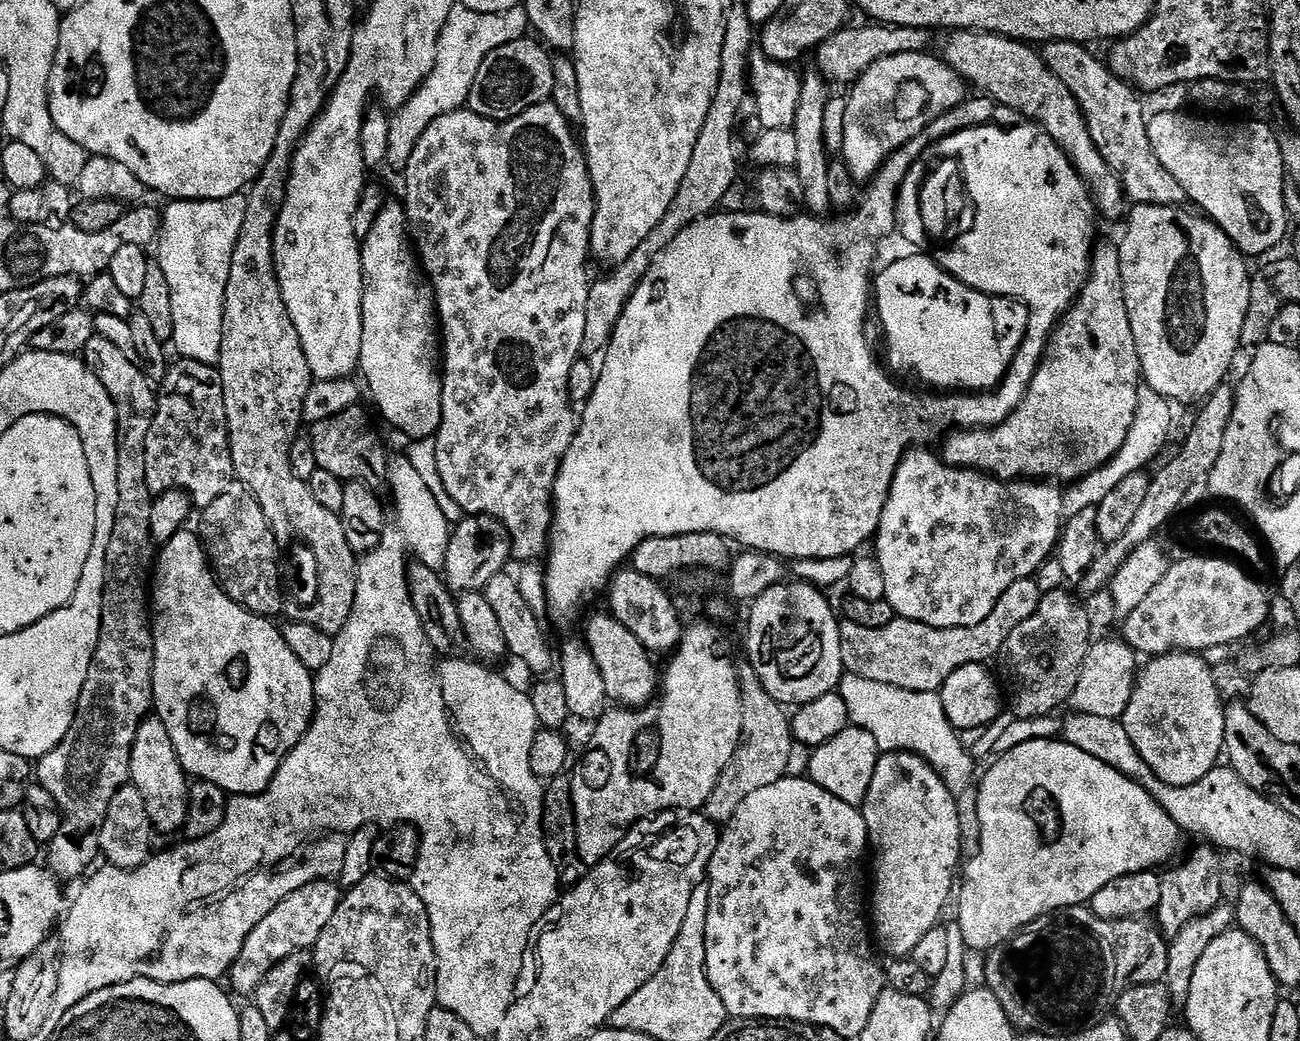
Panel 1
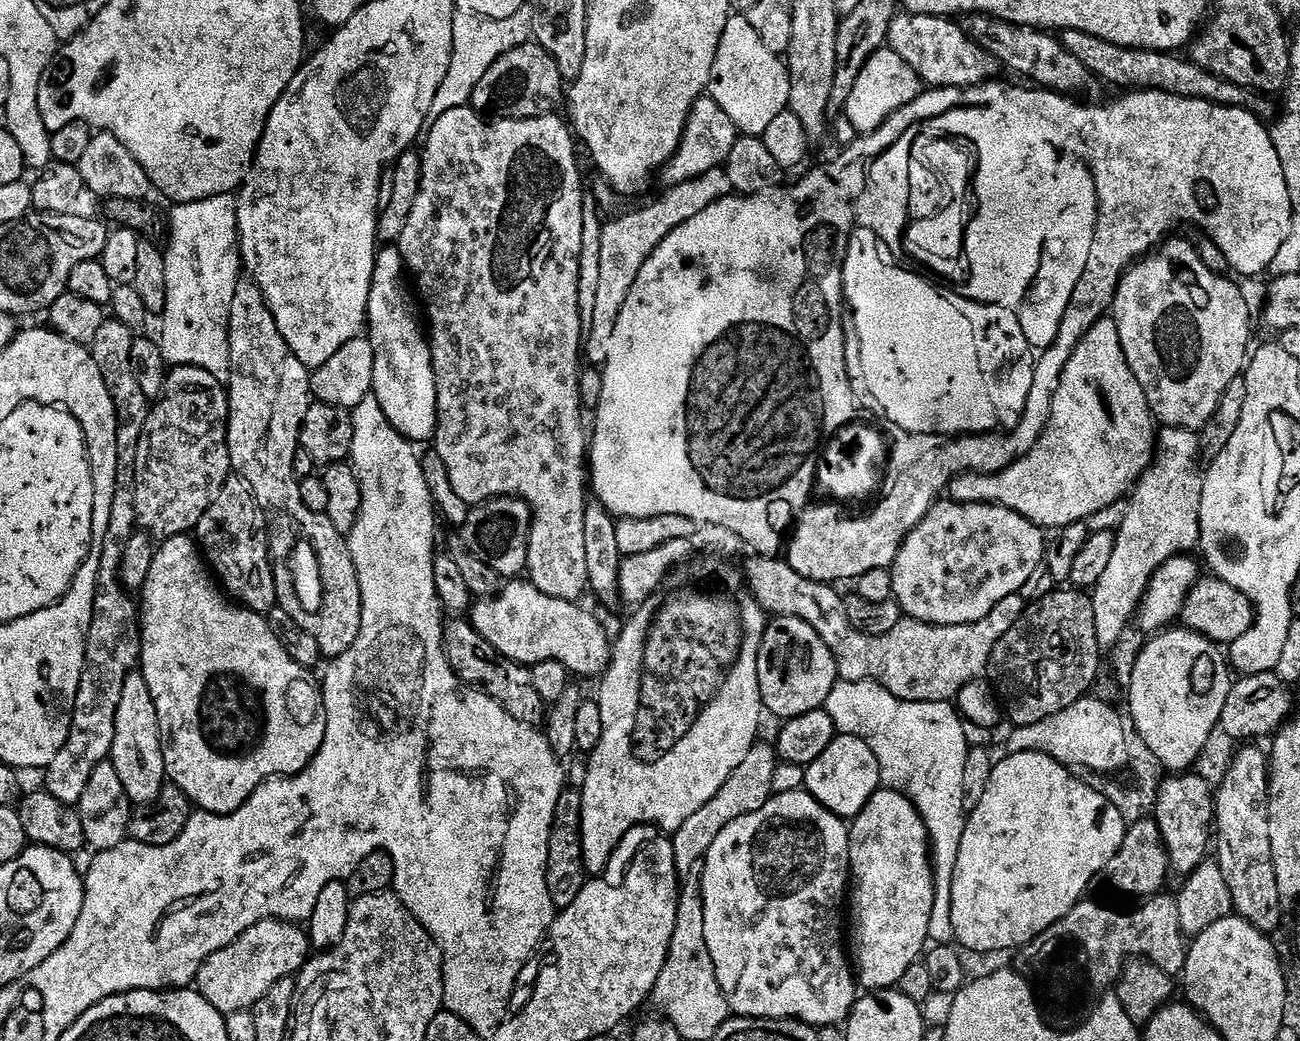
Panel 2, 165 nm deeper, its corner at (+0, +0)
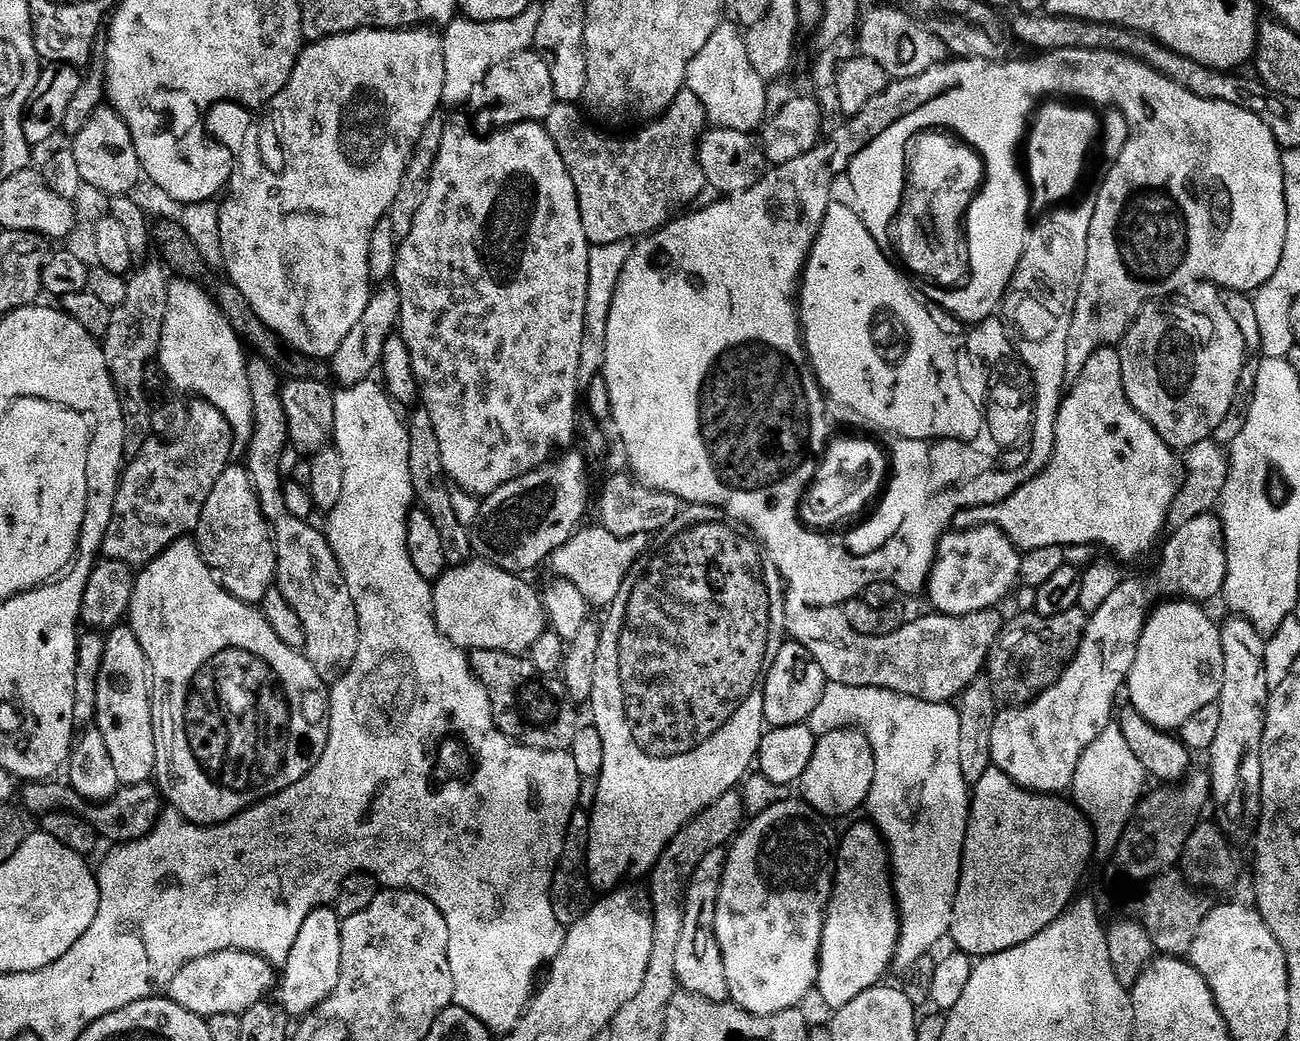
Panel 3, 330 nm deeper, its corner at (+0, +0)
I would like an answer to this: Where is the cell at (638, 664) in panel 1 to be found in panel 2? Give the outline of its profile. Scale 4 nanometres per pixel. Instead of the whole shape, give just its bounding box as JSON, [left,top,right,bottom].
[470,578,612,678]

